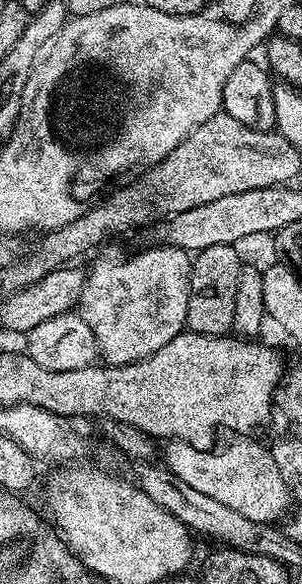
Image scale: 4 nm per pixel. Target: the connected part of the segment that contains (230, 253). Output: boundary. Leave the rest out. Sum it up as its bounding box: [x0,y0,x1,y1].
[186,244,243,338]

